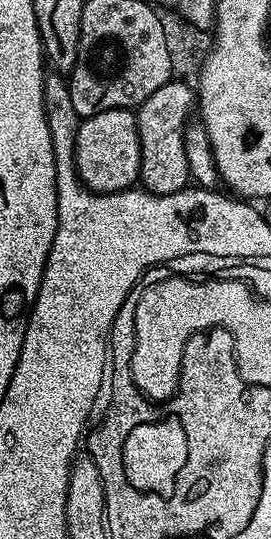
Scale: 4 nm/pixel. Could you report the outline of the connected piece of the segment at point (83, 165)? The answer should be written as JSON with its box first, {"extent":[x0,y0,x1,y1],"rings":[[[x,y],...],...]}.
{"extent":[75,108,141,194],"rings":[[[111,108],[107,112],[81,119],[81,127],[75,136],[75,162],[82,182],[97,194],[114,194],[120,190],[134,189],[141,177],[141,149],[136,113],[129,108]]]}

